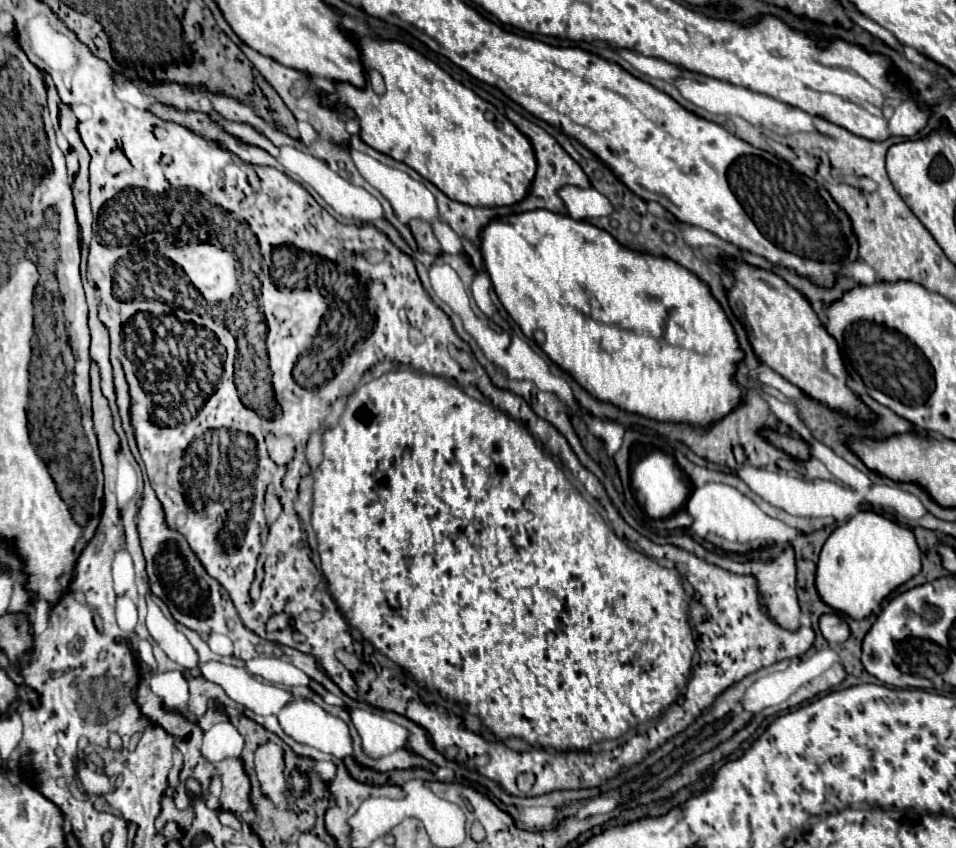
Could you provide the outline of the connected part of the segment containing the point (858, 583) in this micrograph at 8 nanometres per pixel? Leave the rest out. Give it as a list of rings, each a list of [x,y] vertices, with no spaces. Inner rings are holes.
[[[858,511],[826,539],[816,567],[816,589],[826,605],[860,621],[876,613],[882,599],[918,573],[920,549],[914,533],[874,511]]]

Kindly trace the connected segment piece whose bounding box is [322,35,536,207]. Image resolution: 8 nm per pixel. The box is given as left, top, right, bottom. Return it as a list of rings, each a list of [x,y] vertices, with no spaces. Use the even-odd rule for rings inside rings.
[[[354,35],[354,39],[366,57],[368,69],[384,77],[386,93],[376,95],[370,85],[358,89],[350,83],[336,83],[336,93],[324,95],[322,103],[340,103],[354,109],[364,143],[406,163],[450,199],[466,205],[510,207],[530,193],[536,155],[528,137],[506,115],[404,43],[374,41],[360,35]]]

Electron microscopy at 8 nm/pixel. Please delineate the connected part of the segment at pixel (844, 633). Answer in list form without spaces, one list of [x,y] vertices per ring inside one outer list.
[[[822,615],[820,617],[820,631],[828,643],[842,643],[850,637],[850,629],[842,621],[840,615]]]

